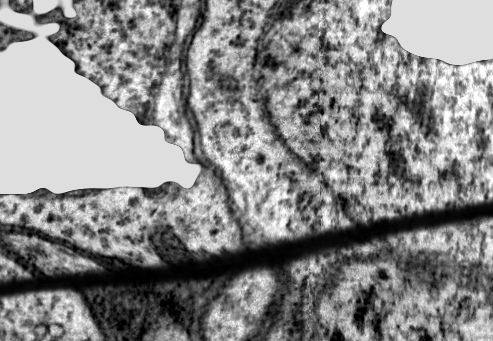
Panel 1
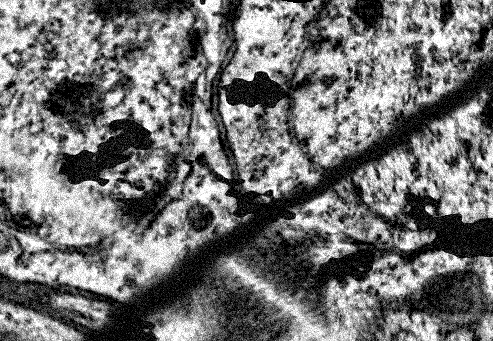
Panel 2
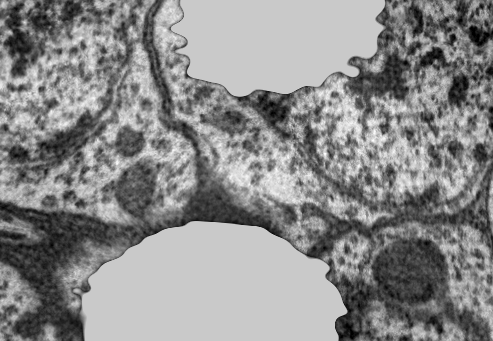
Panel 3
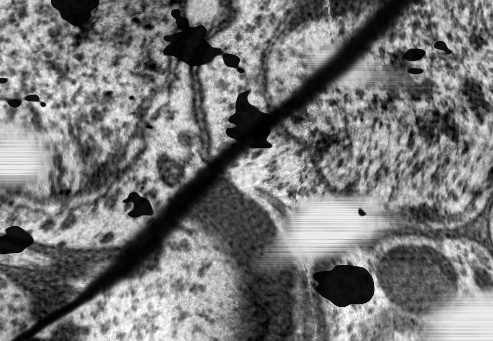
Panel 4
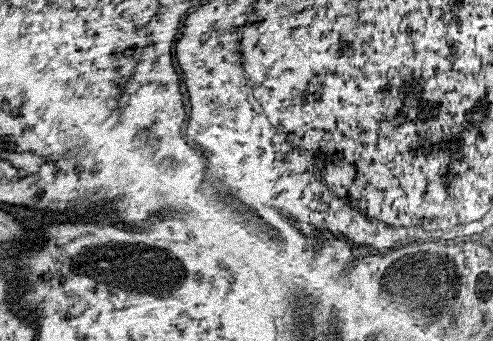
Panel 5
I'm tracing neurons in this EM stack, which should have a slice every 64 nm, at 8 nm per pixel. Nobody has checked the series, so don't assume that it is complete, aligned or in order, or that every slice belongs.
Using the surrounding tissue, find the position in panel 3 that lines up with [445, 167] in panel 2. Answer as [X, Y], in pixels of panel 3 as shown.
[400, 138]

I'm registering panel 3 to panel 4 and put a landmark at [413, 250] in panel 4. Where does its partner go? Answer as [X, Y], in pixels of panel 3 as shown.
[412, 241]

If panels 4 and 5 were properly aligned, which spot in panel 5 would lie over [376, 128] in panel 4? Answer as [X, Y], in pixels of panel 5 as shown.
[378, 144]

